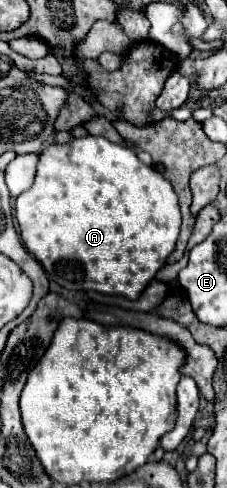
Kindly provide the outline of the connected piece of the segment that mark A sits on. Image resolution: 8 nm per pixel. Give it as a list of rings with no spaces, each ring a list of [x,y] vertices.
[[[84,136],[84,138],[74,138],[70,144],[64,146],[48,146],[42,150],[40,154],[40,162],[36,168],[36,178],[34,184],[28,192],[24,192],[18,200],[16,200],[16,218],[20,224],[20,236],[22,242],[26,246],[28,252],[32,252],[38,262],[44,266],[46,274],[50,276],[50,280],[58,282],[64,288],[72,288],[72,290],[96,290],[102,294],[118,294],[118,296],[126,296],[130,300],[136,300],[142,290],[154,280],[156,272],[166,264],[166,258],[172,254],[176,240],[178,240],[178,232],[180,232],[180,210],[178,210],[178,198],[174,194],[174,188],[170,186],[170,182],[166,182],[166,178],[162,174],[158,174],[154,168],[142,164],[136,154],[120,144],[112,144],[110,140],[102,138],[102,136]]]

